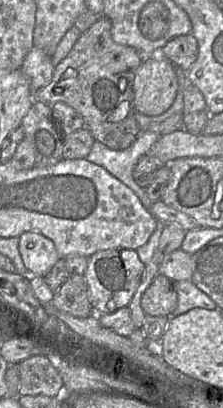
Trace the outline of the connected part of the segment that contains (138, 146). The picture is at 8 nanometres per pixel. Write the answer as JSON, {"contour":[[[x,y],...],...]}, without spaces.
{"contour":[[[145,131],[141,132],[135,142],[125,150],[112,150],[99,141],[94,141],[86,159],[106,169],[110,174],[134,191],[143,206],[150,211],[153,202],[146,190],[134,180],[133,169],[138,160],[148,154],[160,135]]]}

